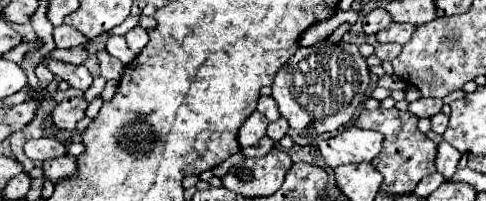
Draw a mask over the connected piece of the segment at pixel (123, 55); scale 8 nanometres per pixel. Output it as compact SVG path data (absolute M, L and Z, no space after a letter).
M112 36L112 38L108 40L108 44L106 44L106 50L108 50L108 54L116 56L122 64L130 64L130 62L134 60L134 56L136 56L136 54L126 46L124 36Z

